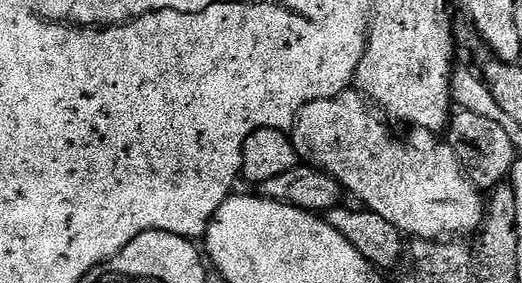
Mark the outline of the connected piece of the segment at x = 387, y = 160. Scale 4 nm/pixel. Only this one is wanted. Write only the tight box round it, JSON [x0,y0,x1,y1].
[290,89,485,240]

